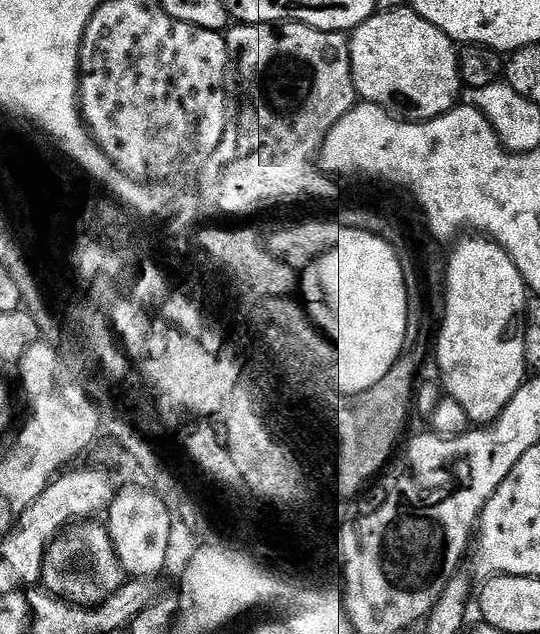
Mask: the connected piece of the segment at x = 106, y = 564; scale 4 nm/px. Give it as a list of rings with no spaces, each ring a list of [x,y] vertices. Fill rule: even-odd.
[[[81,519],[66,524],[41,554],[40,588],[70,605],[99,605],[115,588],[115,558],[107,534],[96,520]]]

